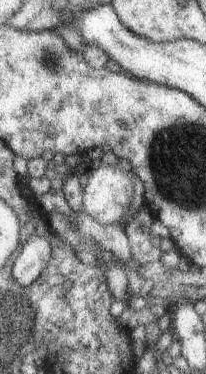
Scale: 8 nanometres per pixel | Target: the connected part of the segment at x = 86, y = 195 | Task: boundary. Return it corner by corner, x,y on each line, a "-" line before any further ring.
117,166
88,170
81,190
81,214
102,225
120,222
128,211
133,194
129,173

